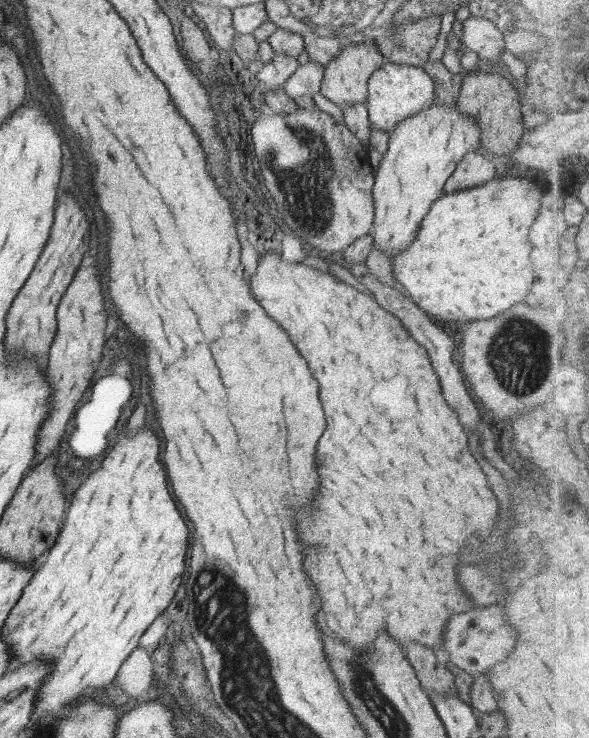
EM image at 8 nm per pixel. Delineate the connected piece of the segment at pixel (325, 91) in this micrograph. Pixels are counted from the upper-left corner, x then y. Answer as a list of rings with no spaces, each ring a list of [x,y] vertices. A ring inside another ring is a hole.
[[[364,43],[347,46],[325,66],[320,91],[324,97],[336,104],[342,112],[352,104],[367,104],[368,79],[384,62],[386,60],[378,47],[372,47]]]

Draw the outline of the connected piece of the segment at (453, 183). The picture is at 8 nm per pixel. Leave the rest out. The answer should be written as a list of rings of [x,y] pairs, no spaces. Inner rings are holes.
[[[474,151],[465,154],[457,164],[454,173],[447,179],[444,192],[448,194],[486,184],[494,179],[496,171],[493,163],[489,162],[484,155]]]

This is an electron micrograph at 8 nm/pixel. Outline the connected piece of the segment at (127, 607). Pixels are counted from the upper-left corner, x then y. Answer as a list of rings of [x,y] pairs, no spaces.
[[[142,427],[132,437],[128,437],[127,429],[124,434],[119,434],[118,441],[114,444],[114,447],[108,454],[103,455],[104,461],[102,461],[100,467],[84,480],[84,483],[74,493],[72,500],[68,502],[62,528],[59,531],[56,542],[51,547],[50,552],[48,552],[46,562],[32,575],[32,580],[28,583],[28,587],[24,588],[24,592],[22,592],[18,602],[16,602],[16,606],[10,612],[8,620],[5,621],[1,628],[2,641],[10,647],[12,655],[20,663],[49,660],[49,664],[51,664],[48,674],[37,690],[35,712],[32,720],[38,720],[46,715],[54,715],[54,713],[62,711],[62,708],[67,708],[69,704],[75,704],[81,698],[101,695],[104,686],[108,686],[115,679],[118,670],[120,670],[128,655],[138,648],[138,642],[144,631],[148,630],[152,622],[164,614],[168,606],[170,606],[171,600],[173,600],[180,583],[182,583],[186,548],[188,548],[188,524],[180,516],[180,511],[178,511],[174,499],[170,495],[167,473],[158,459],[158,454],[160,454],[160,439],[156,437],[152,429]]]

